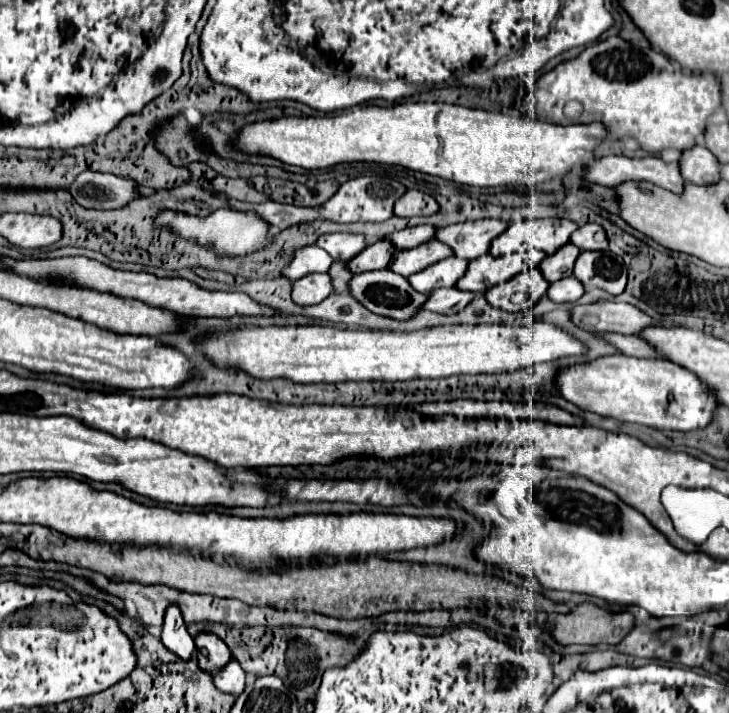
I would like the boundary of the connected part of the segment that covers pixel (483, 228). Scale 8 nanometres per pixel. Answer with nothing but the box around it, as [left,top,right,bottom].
[435,219,507,259]

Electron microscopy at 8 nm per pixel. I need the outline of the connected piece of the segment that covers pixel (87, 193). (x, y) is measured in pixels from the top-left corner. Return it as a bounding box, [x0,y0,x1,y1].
[69,171,137,209]

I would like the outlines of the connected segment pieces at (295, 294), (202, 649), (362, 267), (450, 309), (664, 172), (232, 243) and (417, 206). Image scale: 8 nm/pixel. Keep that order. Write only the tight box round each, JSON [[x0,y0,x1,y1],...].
[[291,273,333,305],[195,633,233,675],[347,239,397,273],[423,287,475,313],[583,155,683,191],[157,209,271,255],[393,189,439,217]]

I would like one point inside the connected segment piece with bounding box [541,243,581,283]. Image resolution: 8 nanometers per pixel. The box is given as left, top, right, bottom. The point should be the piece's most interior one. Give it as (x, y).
(555, 267)

